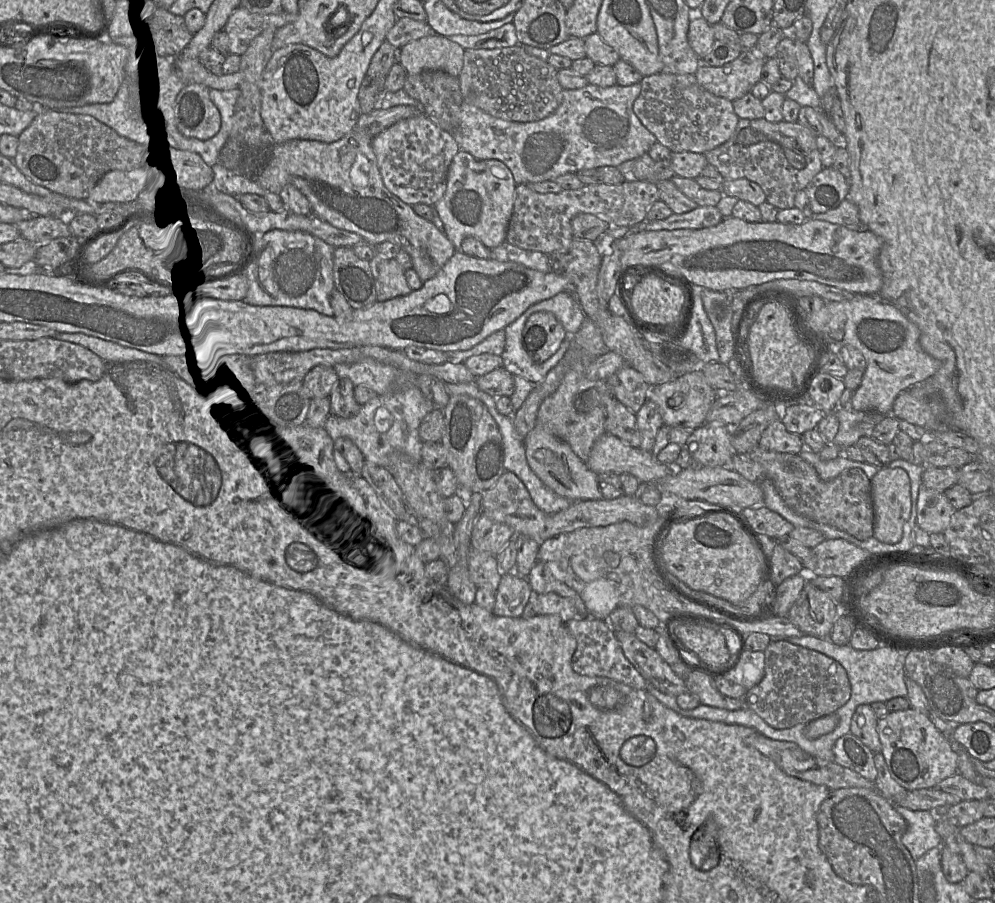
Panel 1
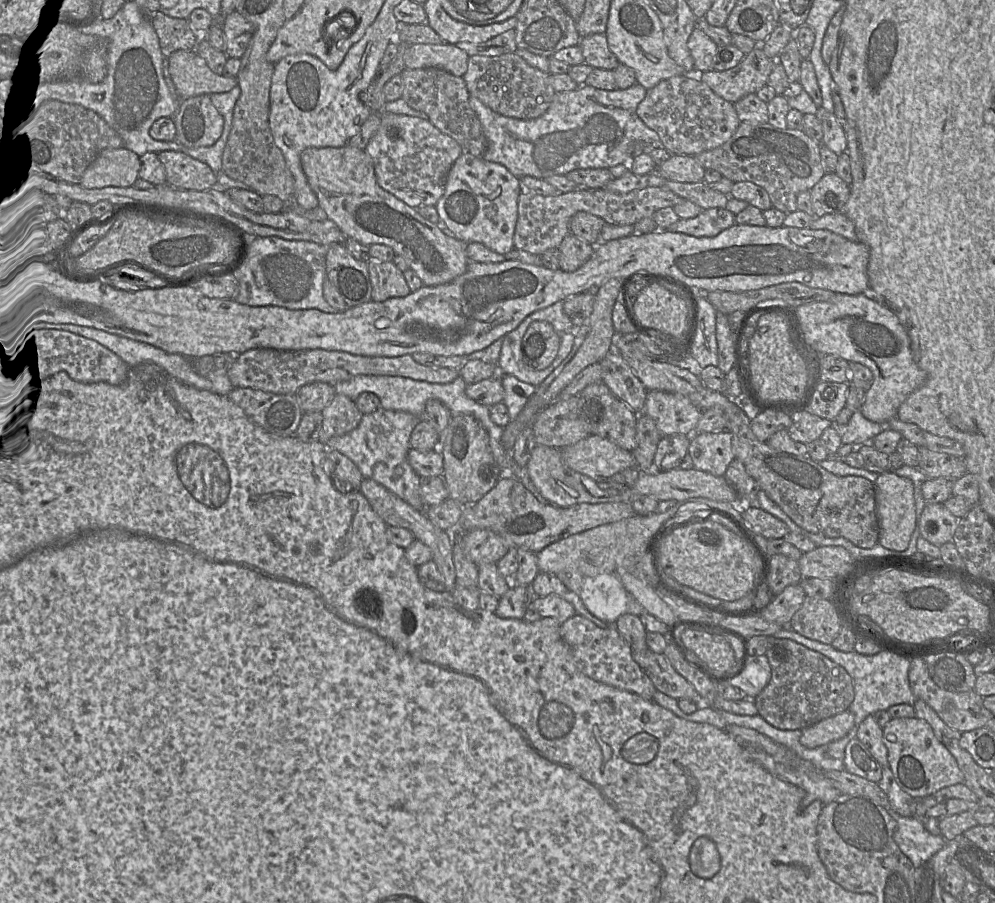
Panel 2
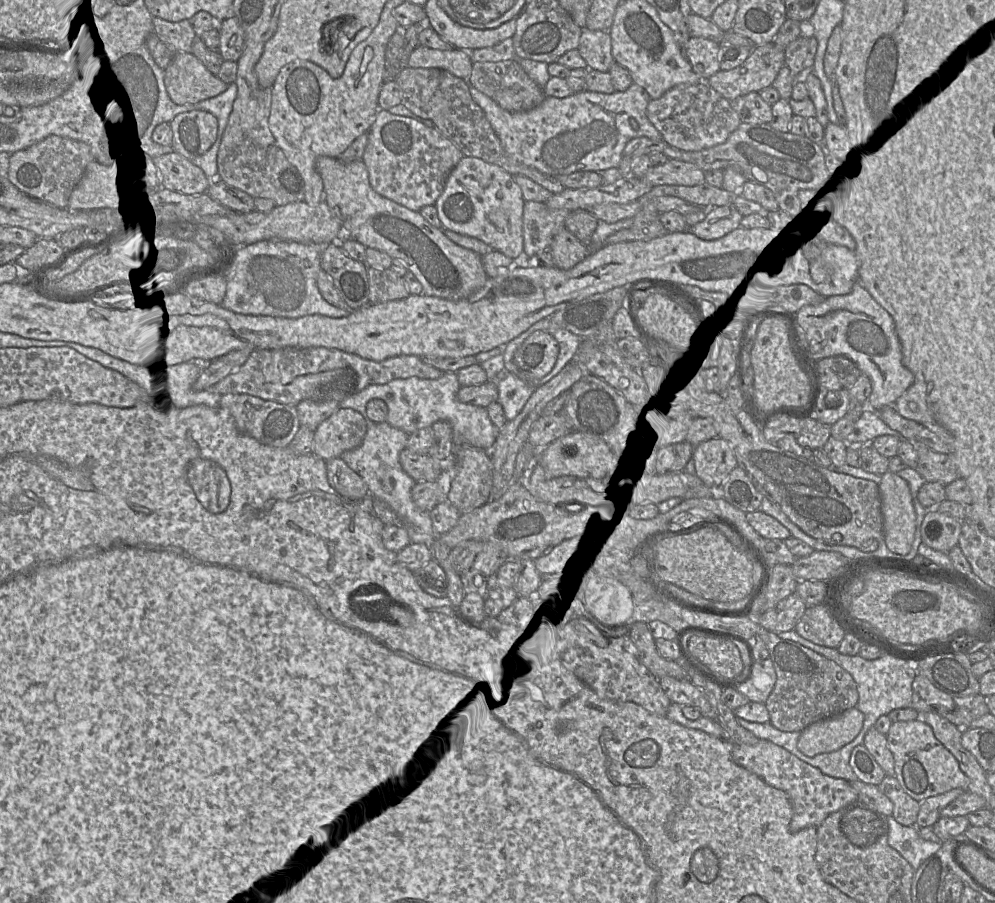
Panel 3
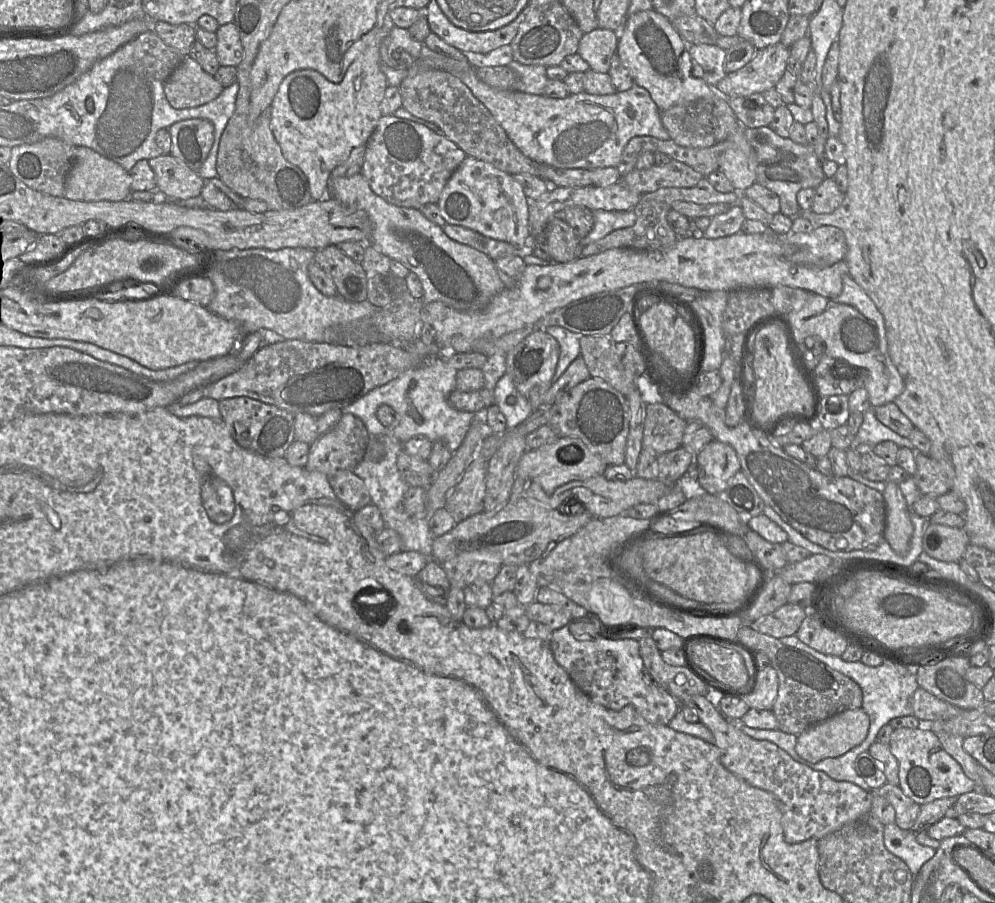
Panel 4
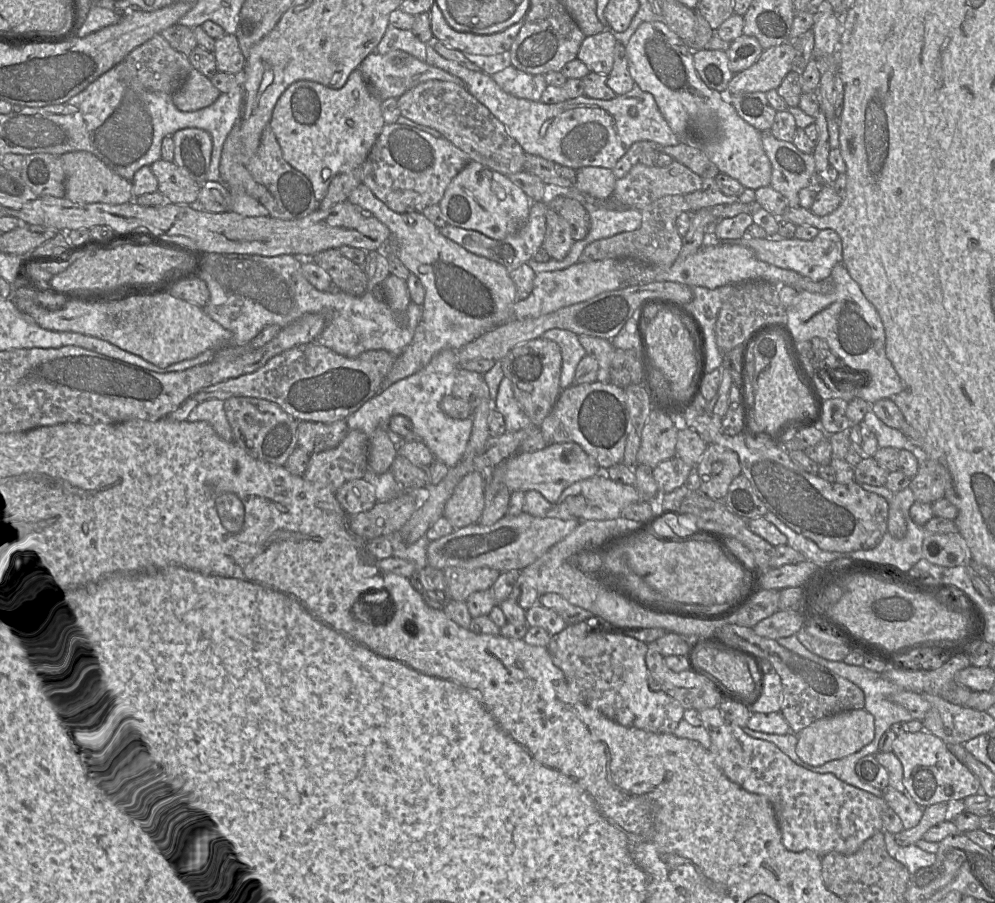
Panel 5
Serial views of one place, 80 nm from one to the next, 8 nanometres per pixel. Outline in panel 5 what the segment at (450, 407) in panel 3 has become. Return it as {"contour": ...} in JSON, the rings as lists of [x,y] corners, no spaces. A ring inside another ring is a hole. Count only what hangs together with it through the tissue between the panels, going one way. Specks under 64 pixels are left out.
{"contour":[[[450,348],[441,350],[426,366],[377,393],[357,411],[350,414],[345,419],[348,431],[360,430],[370,439],[374,431],[381,428],[398,448],[407,440],[390,429],[389,421],[394,415],[403,415],[412,422],[415,436],[427,445],[434,460],[443,462],[449,468],[455,466],[466,450],[472,431],[472,419],[471,417],[454,419],[447,416],[441,410],[440,402],[443,396],[451,394],[455,375],[459,368],[457,351]]]}

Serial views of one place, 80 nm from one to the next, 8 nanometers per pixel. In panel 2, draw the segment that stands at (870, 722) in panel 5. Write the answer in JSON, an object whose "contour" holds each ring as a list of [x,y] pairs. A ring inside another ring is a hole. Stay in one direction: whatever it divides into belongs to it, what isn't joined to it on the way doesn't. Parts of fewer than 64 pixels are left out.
{"contour":[[[847,710],[801,729],[800,743],[817,748],[844,737],[853,726],[854,716]]]}

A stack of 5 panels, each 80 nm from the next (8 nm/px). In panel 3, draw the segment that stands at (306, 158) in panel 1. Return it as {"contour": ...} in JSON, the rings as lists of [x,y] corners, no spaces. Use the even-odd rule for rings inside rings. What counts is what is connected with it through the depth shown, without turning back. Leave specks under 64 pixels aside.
{"contour":[[[321,156],[316,160],[316,170],[323,181],[324,201],[342,220],[344,238],[352,238],[366,248],[374,248],[387,253],[392,259],[400,259],[423,286],[422,294],[457,300],[469,296],[487,281],[488,276],[478,253],[452,242],[443,229],[431,225],[419,211],[410,210],[373,190],[363,160],[344,163],[338,158]]]}

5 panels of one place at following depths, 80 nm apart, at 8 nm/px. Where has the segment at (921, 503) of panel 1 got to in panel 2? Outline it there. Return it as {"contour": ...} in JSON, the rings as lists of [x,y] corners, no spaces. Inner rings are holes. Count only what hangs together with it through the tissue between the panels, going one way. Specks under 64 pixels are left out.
{"contour":[[[927,503],[920,518],[920,535],[940,547],[953,541],[960,519],[942,503]]]}

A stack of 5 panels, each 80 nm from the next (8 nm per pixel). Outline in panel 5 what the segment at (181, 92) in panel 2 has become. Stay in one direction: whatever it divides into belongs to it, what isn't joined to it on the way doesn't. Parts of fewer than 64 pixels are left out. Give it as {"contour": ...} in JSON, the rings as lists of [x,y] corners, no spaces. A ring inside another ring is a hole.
{"contour":[[[192,68],[180,88],[174,92],[172,101],[180,111],[195,111],[212,104],[220,95],[211,78]]]}

